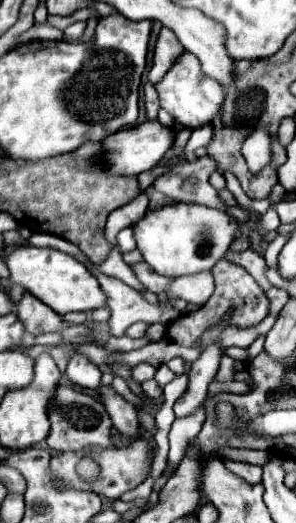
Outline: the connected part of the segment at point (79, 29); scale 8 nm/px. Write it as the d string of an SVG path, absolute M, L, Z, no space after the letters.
M76 21L76 23L72 23L70 27L64 29L64 37L70 39L70 41L80 41L80 37L84 35L84 29L86 29L86 23L84 21Z

